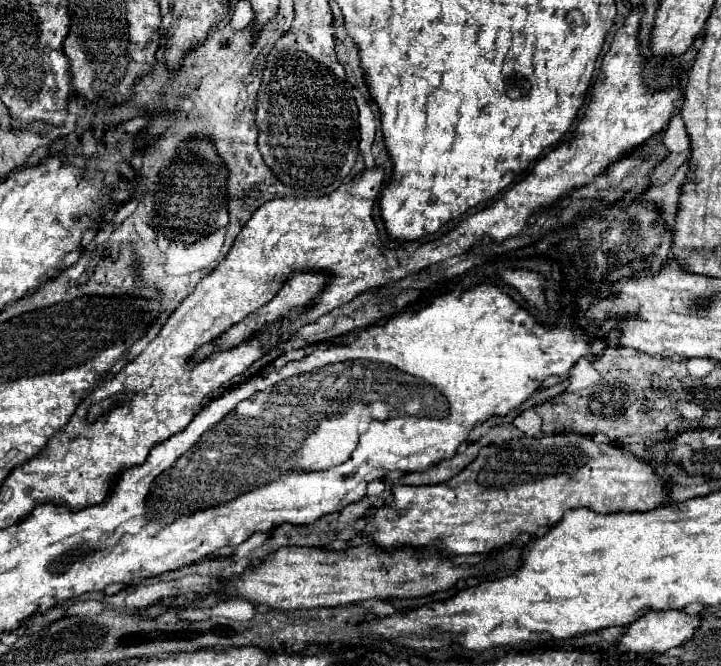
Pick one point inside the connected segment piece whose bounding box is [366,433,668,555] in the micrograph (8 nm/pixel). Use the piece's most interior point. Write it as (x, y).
(508, 489)

